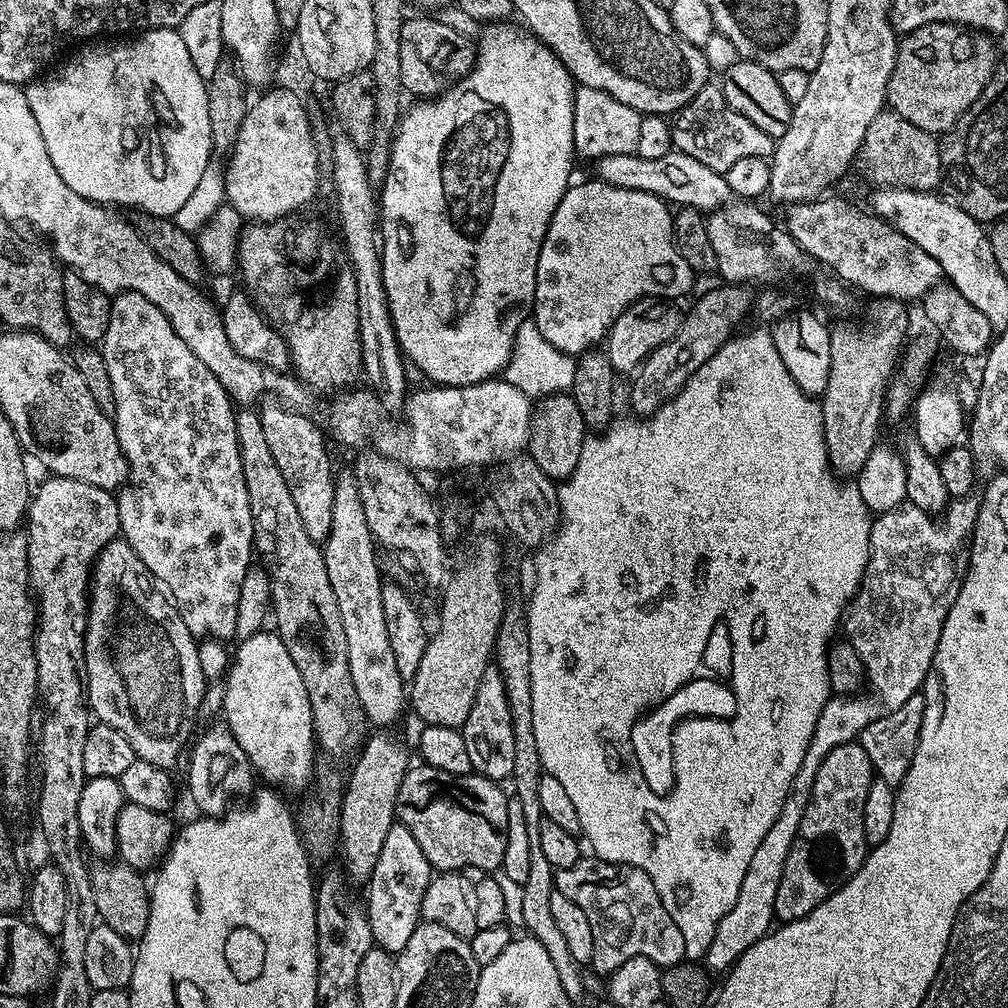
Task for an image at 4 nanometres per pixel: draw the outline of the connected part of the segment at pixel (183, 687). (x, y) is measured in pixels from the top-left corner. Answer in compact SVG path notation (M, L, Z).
M123 538L111 540L92 566L88 597L88 624L84 628L84 662L86 703L91 715L101 724L114 726L130 742L136 759L172 770L180 751L193 739L196 704L204 700L206 681L202 662L198 662L197 641L182 622L168 592L152 576L142 558Z

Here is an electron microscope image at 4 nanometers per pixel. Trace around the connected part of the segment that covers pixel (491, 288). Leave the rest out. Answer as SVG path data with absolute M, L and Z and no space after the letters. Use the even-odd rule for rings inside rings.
M492 22L481 31L478 37L476 49L476 66L471 72L459 77L453 83L451 88L444 89L439 96L435 98L424 98L412 109L405 111L400 117L400 123L396 126L396 135L392 137L392 156L388 160L388 174L382 181L382 187L378 192L379 203L379 247L382 266L382 281L385 282L385 298L388 299L389 312L392 315L393 328L396 331L397 342L400 344L400 351L406 357L407 363L418 371L425 372L429 376L431 383L436 386L446 388L461 388L462 386L470 386L477 384L483 380L491 380L499 377L503 373L504 367L508 364L508 359L512 353L512 343L516 337L518 326L524 323L530 312L530 305L534 298L534 290L536 289L536 275L538 274L538 254L542 250L542 242L546 238L546 230L550 226L550 218L554 218L554 210L558 206L558 202L562 202L562 198L568 192L570 185L573 183L572 177L572 156L577 155L576 143L574 142L574 98L576 97L576 88L568 67L564 65L563 60L552 51L548 45L539 40L532 32L525 30L523 27L515 28L514 25L508 24L512 22Z

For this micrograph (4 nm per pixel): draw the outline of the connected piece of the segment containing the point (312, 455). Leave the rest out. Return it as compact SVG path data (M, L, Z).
M279 402L271 403L259 409L270 454L274 454L274 462L278 462L282 478L286 478L286 486L290 486L290 498L294 498L294 506L298 506L298 514L302 514L302 526L306 526L306 534L310 534L312 540L323 542L328 539L336 485L334 467L328 457L328 444L324 441L325 433L322 428L320 433L313 417L291 412Z

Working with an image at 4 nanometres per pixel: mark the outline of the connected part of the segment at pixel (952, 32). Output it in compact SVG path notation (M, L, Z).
M942 22L918 26L907 33L896 50L896 65L888 82L887 107L924 131L949 132L996 73L998 57L992 40L995 39L983 30Z

